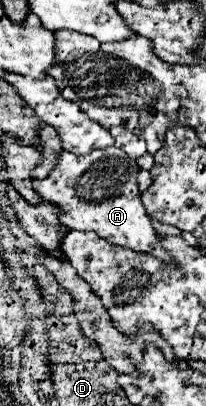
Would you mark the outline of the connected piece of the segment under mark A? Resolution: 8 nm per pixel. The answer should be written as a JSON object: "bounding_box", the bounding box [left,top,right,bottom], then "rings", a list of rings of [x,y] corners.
{"bounding_box":[34,146,176,264],"rings":[[[110,146],[106,150],[96,150],[86,156],[76,156],[62,152],[56,168],[44,180],[34,180],[36,192],[50,204],[58,208],[60,222],[70,230],[96,232],[108,244],[118,244],[138,252],[152,252],[168,264],[176,264],[176,258],[164,250],[158,232],[142,204],[138,192],[138,172],[136,160],[126,156],[124,150]]]}

